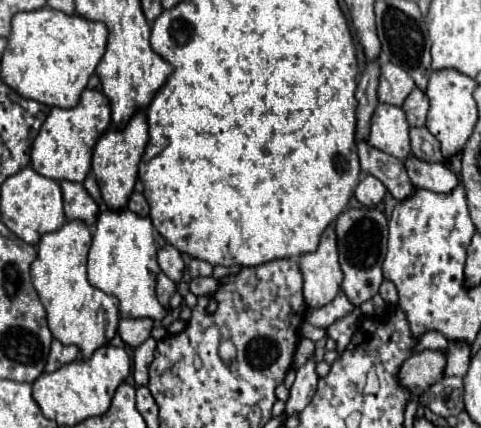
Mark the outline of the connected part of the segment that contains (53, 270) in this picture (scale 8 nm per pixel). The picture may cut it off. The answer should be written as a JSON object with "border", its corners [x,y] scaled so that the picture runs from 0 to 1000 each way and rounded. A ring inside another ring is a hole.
{"border":[[[146,514],[125,537],[91,547],[83,556],[79,598],[67,612],[67,664],[100,729],[100,762],[104,762],[108,785],[116,794],[125,794],[129,804],[158,804],[170,818],[170,836],[187,832],[200,813],[229,799],[237,790],[245,752],[249,752],[245,701],[237,692],[225,692],[212,678],[195,673],[179,650],[179,598],[187,584],[187,561],[191,561],[187,533],[170,514]]]}

